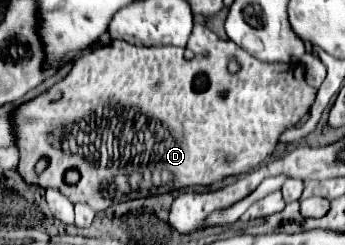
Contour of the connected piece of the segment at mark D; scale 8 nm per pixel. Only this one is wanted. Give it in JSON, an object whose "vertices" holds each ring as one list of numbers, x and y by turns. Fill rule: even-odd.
{"vertices":[[195,24,193,32,191,32,191,38,189,38,189,42,187,42,185,48,175,48,175,46,139,48,139,46,131,46,131,44,127,44,127,42,113,40,109,46,95,48,95,50,85,50,85,52,75,60,75,66,73,66,73,70,69,72,67,78,63,78,61,82,57,82,57,84,55,84,53,88,49,88,45,94,41,94,41,96,37,96,37,98,33,98,33,100,29,100,29,102,25,102,25,104,19,106,19,144,17,144,19,150,21,150,19,172,21,172,21,176,25,178,25,182,29,182,29,184,39,184,41,188,49,188,49,186,59,188,63,194,69,196,69,200,73,200,73,202,89,202,93,210,105,210,111,202,121,200,121,198,115,198,115,192,111,190,111,186,109,186,109,188,103,186,105,176,101,178,101,170,99,170,99,168,109,170,111,180,113,180,115,176,119,176,119,174,133,176,133,174,147,174,147,172,149,172,149,174,155,178,155,180,151,182,151,192,179,190,179,188,187,188,187,186,211,186,213,182,219,182,219,180,223,180,225,176,237,176,237,174,243,174,243,172,247,172,247,170,259,166,259,164,275,150,275,146,277,146,277,142,279,142,279,136,281,136,287,128,295,126,295,124,309,112,309,108,311,108,311,104,313,104,313,100,315,100,315,92,317,92,315,88,307,86,307,82,305,82,305,72,303,72,301,64,291,66,291,64,267,64,267,62,261,62,261,60,249,56,247,52,243,52,241,48,237,48,235,42,217,38,209,28,205,28,205,26,201,26,201,24],[231,58,237,58,237,62,239,62,237,74,229,74,229,70,227,70,227,62,229,62],[199,74,207,76,207,86,203,86,203,88,195,84,195,78,197,78],[99,106,103,106,103,114,101,114,101,112,95,112],[65,122,75,122,75,124,67,124,67,128,61,128,59,132,55,132,53,142,51,142,51,134,53,134,53,130,57,128,57,124,65,124],[53,144,57,144,57,146,61,146,63,150,69,150,69,152,73,152,73,154,75,154,75,150,77,150,81,156,65,154,61,148,57,148,57,146,53,146],[83,156,85,156,87,160,91,160,93,166,91,166,91,164,83,164],[39,158,47,158,47,168,43,170,43,174,35,174,35,172,33,172,35,162,37,162],[69,168,75,168,75,170,81,172,81,180,79,180,77,184,67,184,67,182,65,182,65,172,67,172]]}

